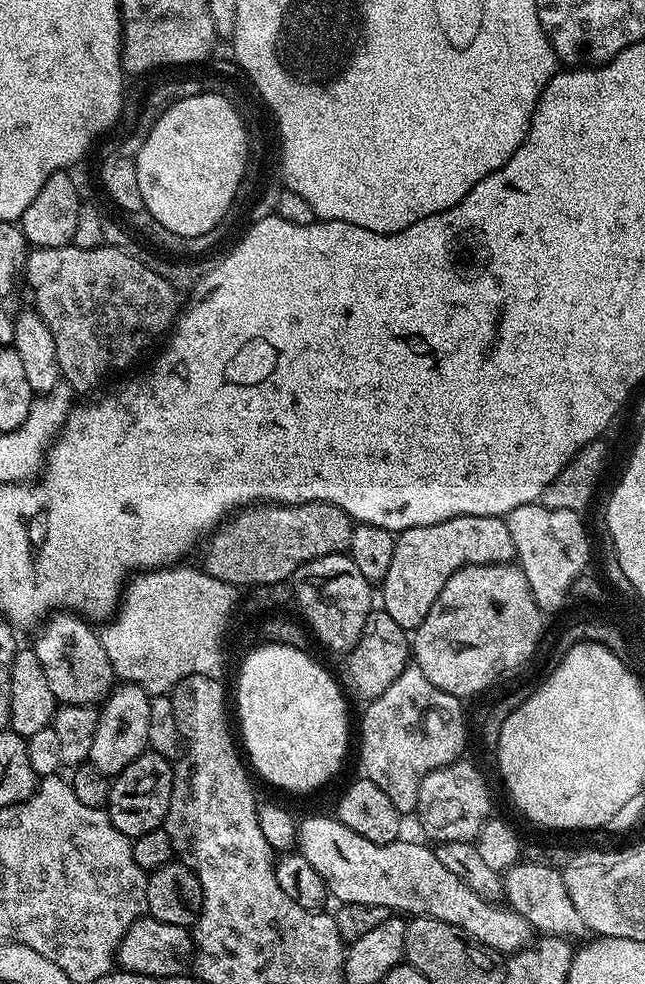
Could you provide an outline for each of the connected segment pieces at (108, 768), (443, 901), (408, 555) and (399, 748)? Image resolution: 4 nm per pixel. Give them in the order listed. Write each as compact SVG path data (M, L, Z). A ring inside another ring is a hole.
M120 682L103 701L99 709L98 726L94 730L94 742L87 757L103 776L115 778L148 748L149 699L149 693L138 685Z
M335 815L308 816L297 825L297 849L299 853L322 874L322 882L328 887L328 895L340 904L365 904L366 906L382 906L396 914L411 914L412 916L433 916L442 922L452 924L466 936L492 949L497 954L511 954L520 951L533 939L532 925L522 918L514 909L500 902L483 900L466 882L454 878L442 862L438 862L435 851L427 843L415 844L412 840L401 838L393 844L375 844L362 834L354 834L350 826L346 826Z
M455 516L430 526L407 528L396 536L394 558L382 585L382 611L390 614L398 626L415 630L430 614L442 586L459 568L468 564L507 564L515 554L507 519L498 516Z
M409 663L407 668L394 678L394 682L378 698L367 701L368 709L360 720L360 768L363 779L374 782L390 802L394 802L401 814L412 814L418 802L418 786L422 786L422 778L436 768L461 759L465 755L464 743L468 740L468 732L464 729L464 708L461 697L446 694L446 690L438 690L416 663Z

